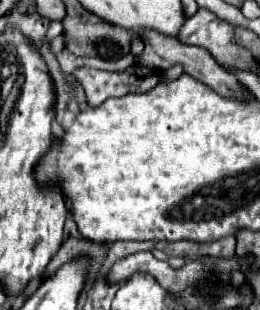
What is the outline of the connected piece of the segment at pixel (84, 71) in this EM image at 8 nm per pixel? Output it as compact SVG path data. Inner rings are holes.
M78 67L72 75L84 87L90 105L100 105L110 97L118 97L118 73Z

